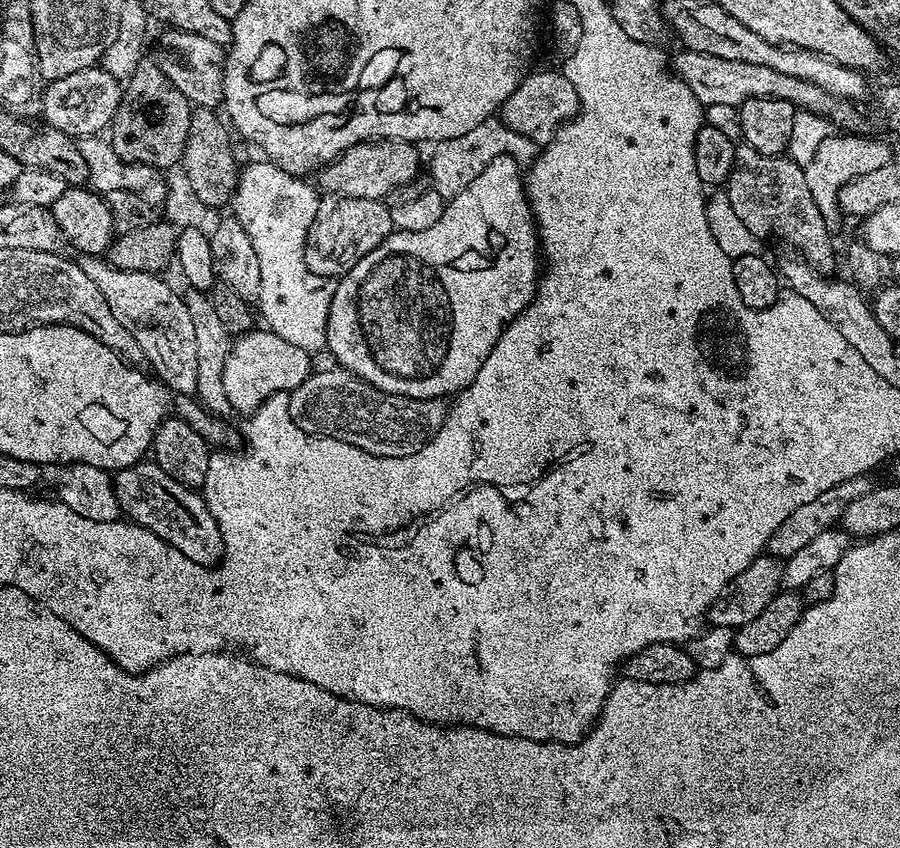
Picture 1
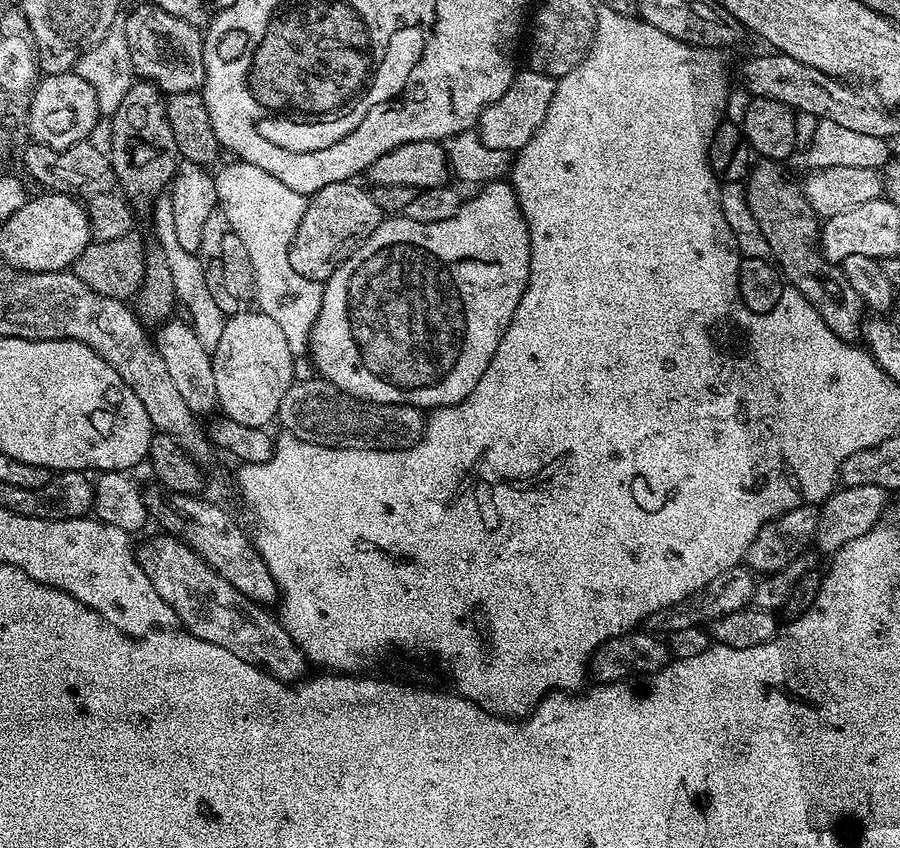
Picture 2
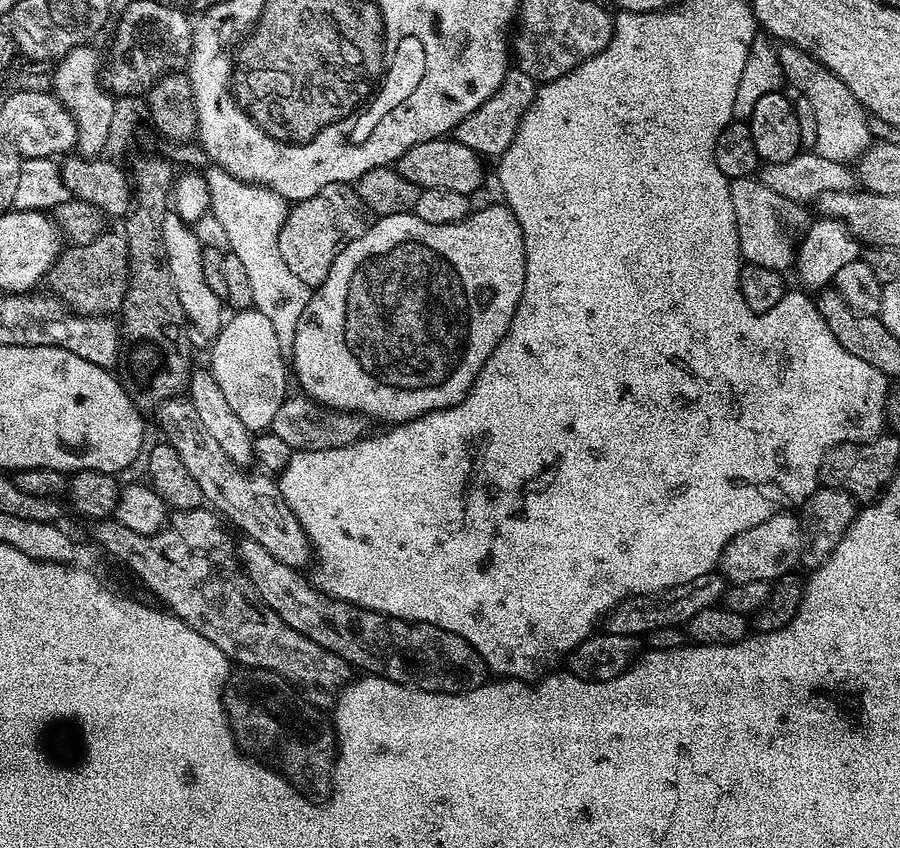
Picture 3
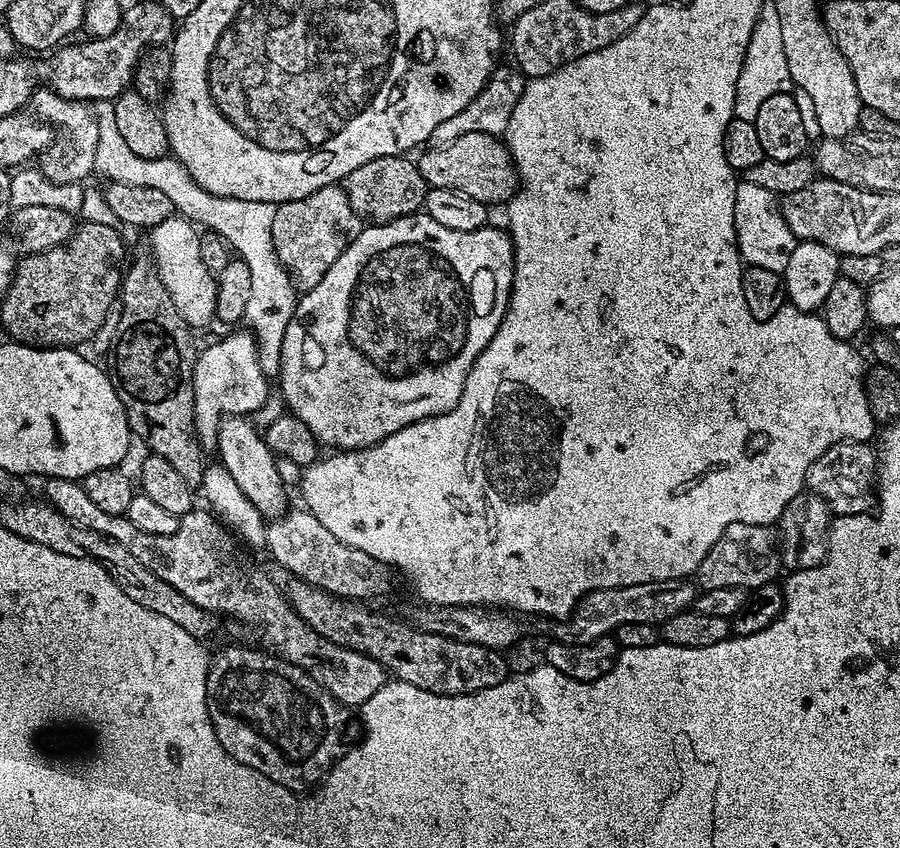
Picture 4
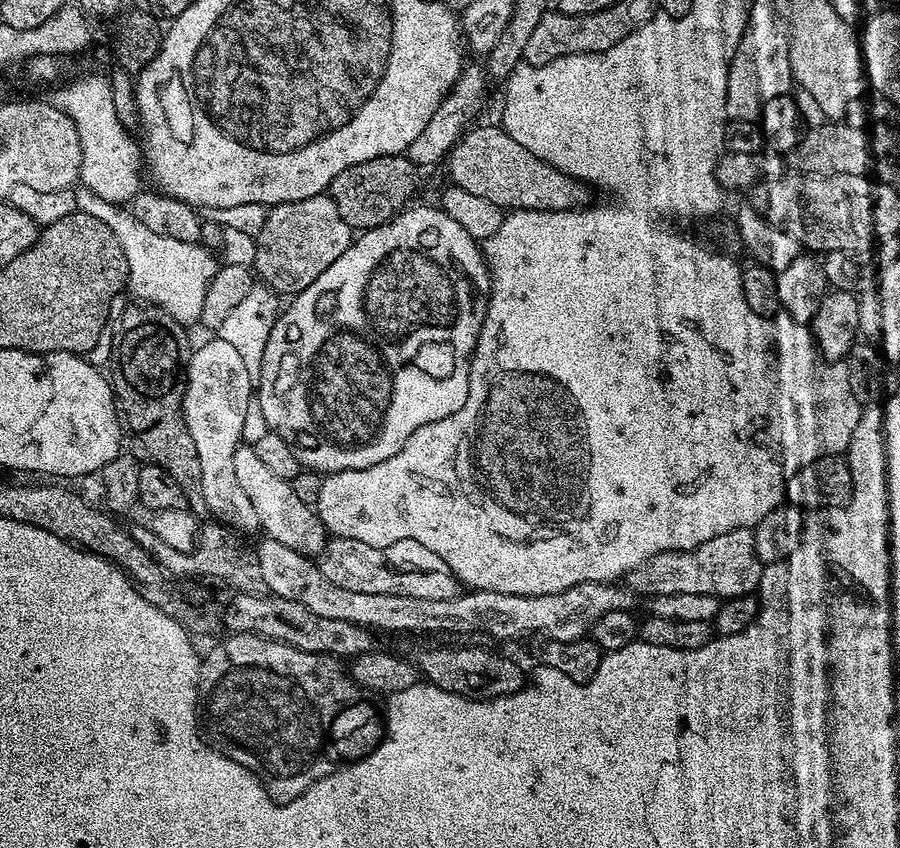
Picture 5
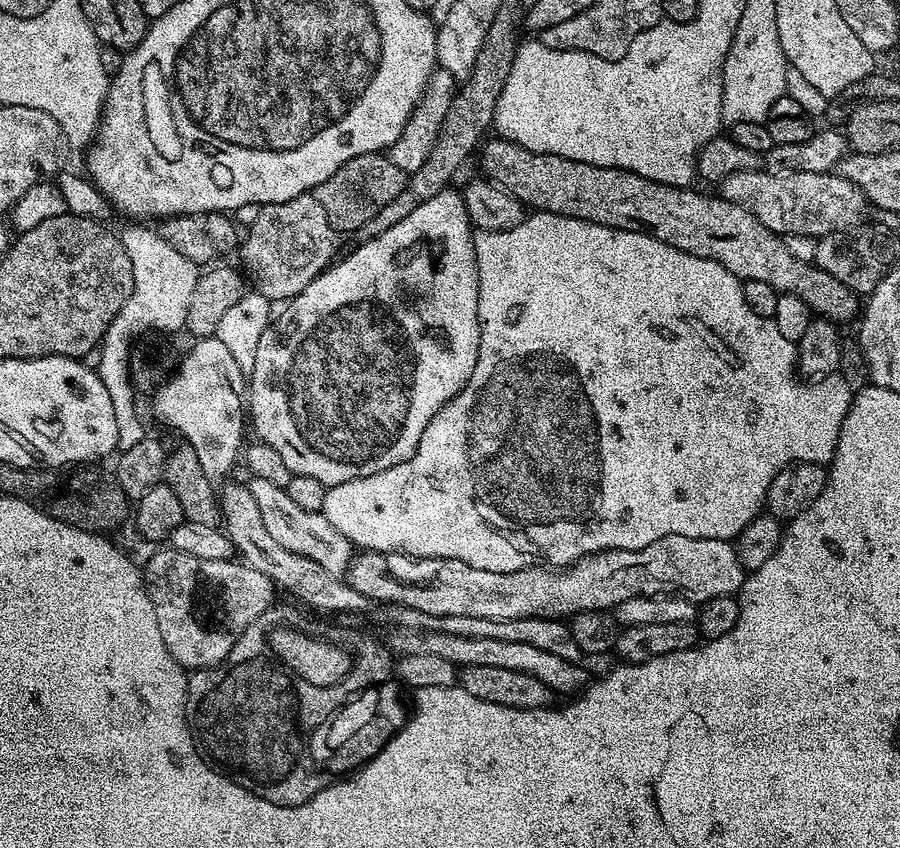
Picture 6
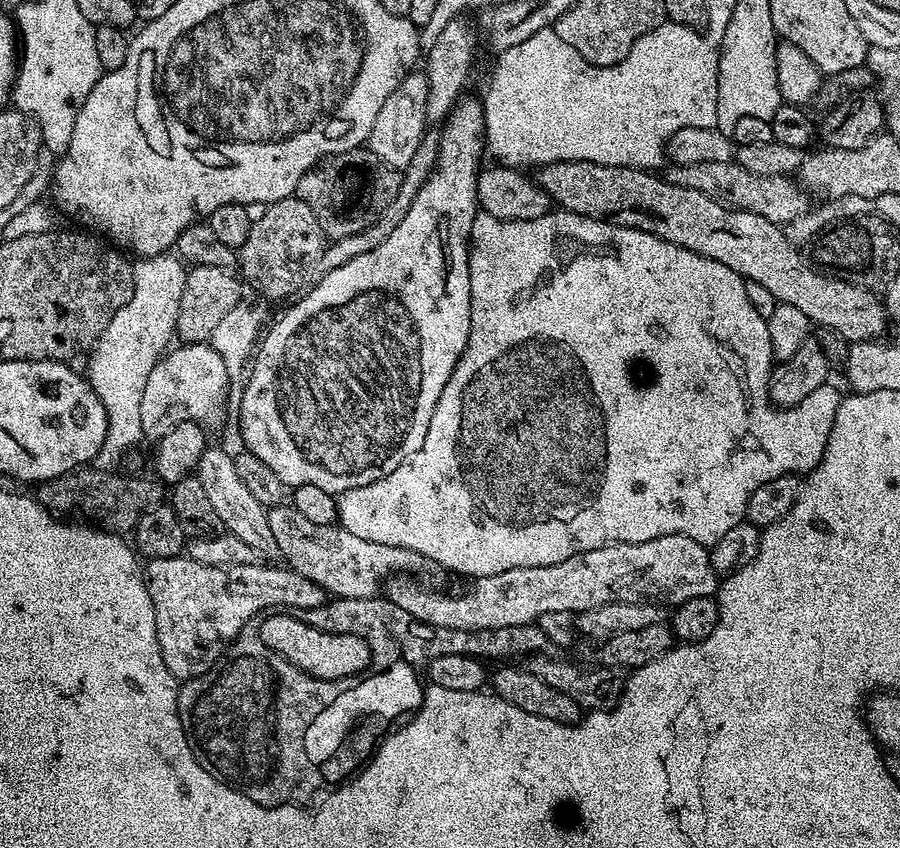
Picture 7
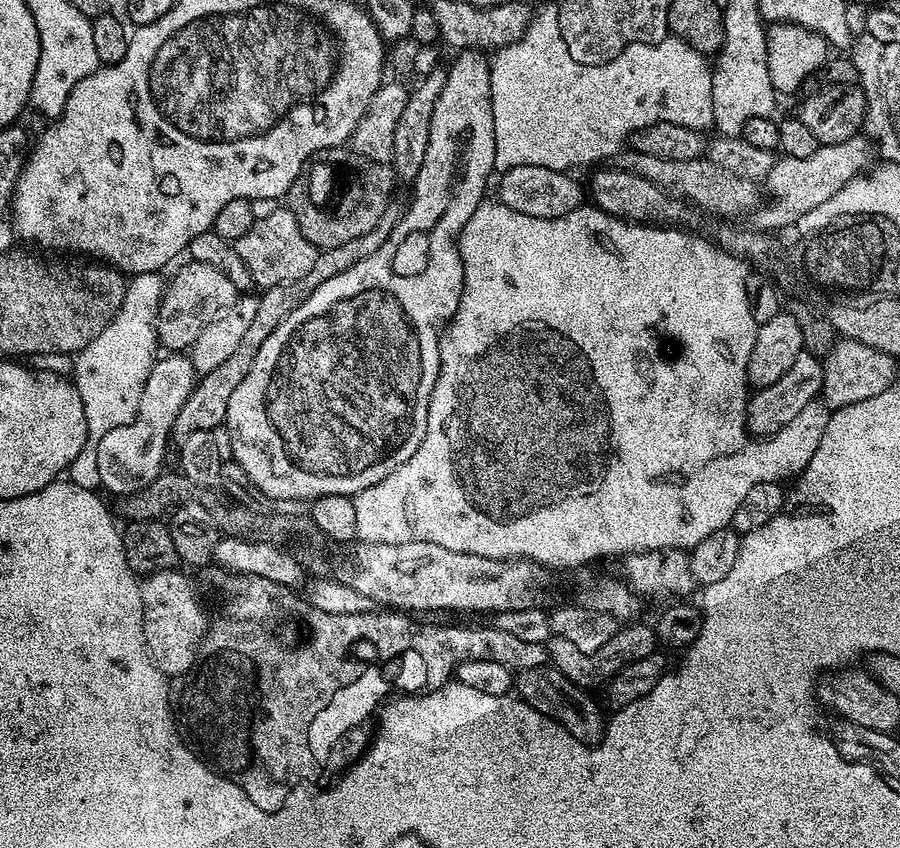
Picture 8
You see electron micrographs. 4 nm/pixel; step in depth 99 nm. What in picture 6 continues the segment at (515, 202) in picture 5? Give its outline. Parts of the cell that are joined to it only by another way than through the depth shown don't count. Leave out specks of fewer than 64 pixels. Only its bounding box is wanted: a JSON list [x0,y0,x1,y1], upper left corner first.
[478,138,857,322]

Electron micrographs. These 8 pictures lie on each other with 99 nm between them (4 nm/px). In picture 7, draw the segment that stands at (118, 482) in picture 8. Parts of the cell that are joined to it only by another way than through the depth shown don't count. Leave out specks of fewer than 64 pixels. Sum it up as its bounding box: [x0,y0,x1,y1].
[142,342,230,442]

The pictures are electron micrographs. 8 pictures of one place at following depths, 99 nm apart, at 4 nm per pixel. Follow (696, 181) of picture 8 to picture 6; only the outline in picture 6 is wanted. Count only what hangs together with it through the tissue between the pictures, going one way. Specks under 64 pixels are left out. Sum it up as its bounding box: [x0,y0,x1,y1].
[718,170,870,238]

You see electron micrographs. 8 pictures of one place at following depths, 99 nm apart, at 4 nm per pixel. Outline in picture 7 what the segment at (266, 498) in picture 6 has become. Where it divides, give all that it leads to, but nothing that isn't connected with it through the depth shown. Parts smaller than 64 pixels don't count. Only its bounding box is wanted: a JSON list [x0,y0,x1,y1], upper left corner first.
[268,506,426,600]

